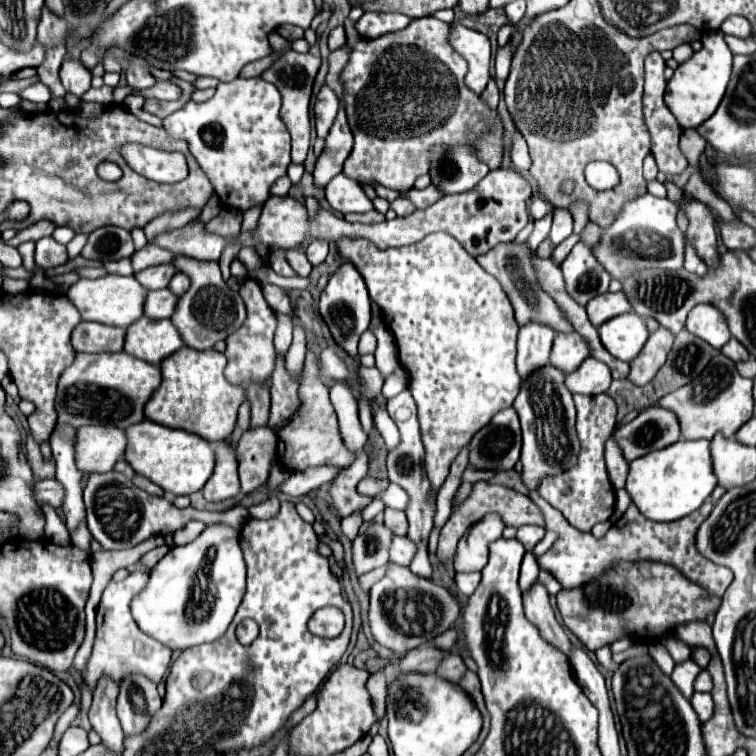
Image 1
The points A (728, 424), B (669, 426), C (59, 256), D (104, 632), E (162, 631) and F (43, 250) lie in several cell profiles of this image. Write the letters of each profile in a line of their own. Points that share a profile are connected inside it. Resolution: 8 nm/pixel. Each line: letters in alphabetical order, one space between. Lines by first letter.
A
B
C F
D
E

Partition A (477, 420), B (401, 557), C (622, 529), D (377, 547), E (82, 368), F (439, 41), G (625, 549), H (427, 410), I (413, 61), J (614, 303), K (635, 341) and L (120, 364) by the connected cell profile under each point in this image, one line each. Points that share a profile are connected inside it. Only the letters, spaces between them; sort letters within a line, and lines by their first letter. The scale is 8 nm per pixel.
A H
B
C G
D
E L
F I
J
K

